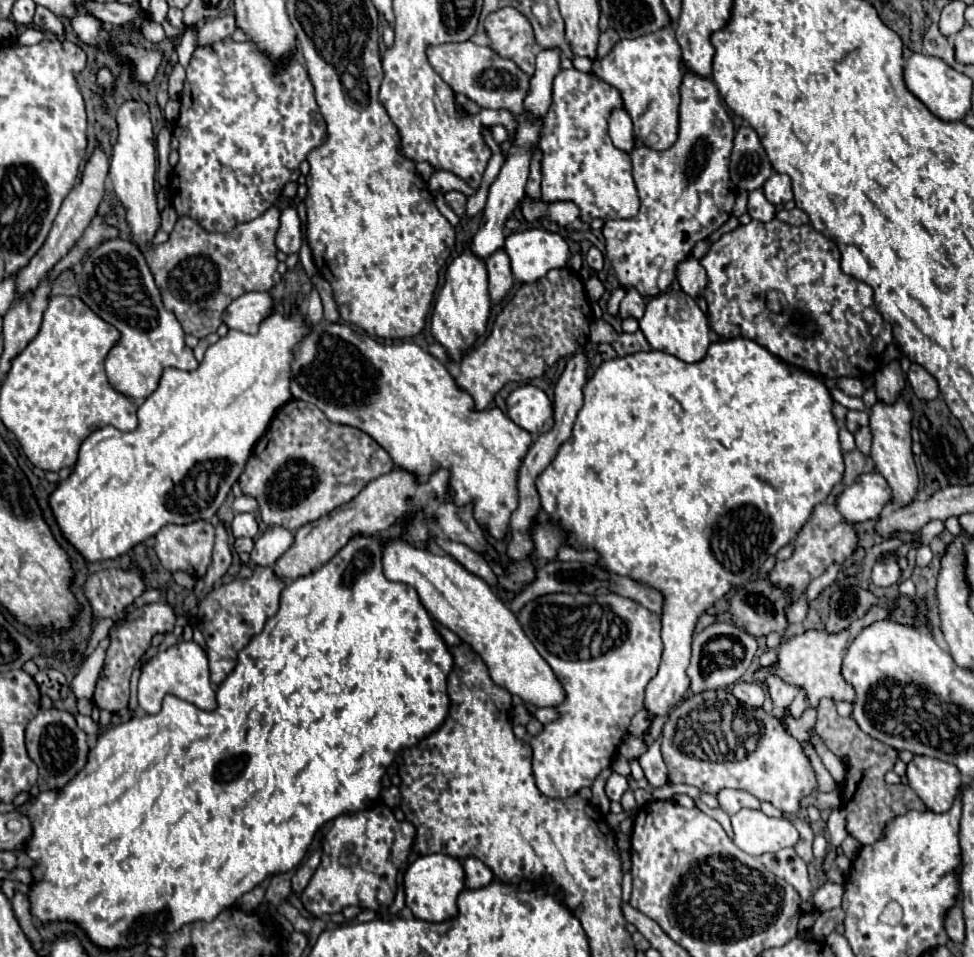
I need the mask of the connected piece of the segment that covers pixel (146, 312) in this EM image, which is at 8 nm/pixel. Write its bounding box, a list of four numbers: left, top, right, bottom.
[76,239,200,403]

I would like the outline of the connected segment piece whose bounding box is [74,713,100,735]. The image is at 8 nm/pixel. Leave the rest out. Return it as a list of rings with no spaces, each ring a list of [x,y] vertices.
[[[76,713],[74,715],[74,719],[76,719],[76,723],[78,723],[78,727],[84,731],[84,733],[88,733],[88,735],[100,735],[100,729],[98,729],[98,723],[94,723],[90,717],[84,717],[84,715],[80,715],[80,713]]]

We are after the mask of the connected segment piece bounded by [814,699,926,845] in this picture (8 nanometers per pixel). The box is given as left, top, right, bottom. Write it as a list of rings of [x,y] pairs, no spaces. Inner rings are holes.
[[[822,699],[818,705],[818,717],[816,717],[816,733],[822,737],[826,747],[838,757],[848,759],[846,761],[846,773],[844,773],[844,789],[842,789],[842,807],[846,809],[846,831],[858,839],[862,845],[872,845],[884,837],[886,825],[906,815],[908,809],[926,811],[924,803],[918,799],[918,795],[904,785],[886,785],[884,775],[894,767],[898,753],[892,747],[882,745],[876,739],[870,739],[856,727],[854,719],[840,717],[836,711],[836,705],[832,699]]]

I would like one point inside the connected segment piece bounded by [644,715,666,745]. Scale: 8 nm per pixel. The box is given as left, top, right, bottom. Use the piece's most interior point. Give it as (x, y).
(655, 729)

